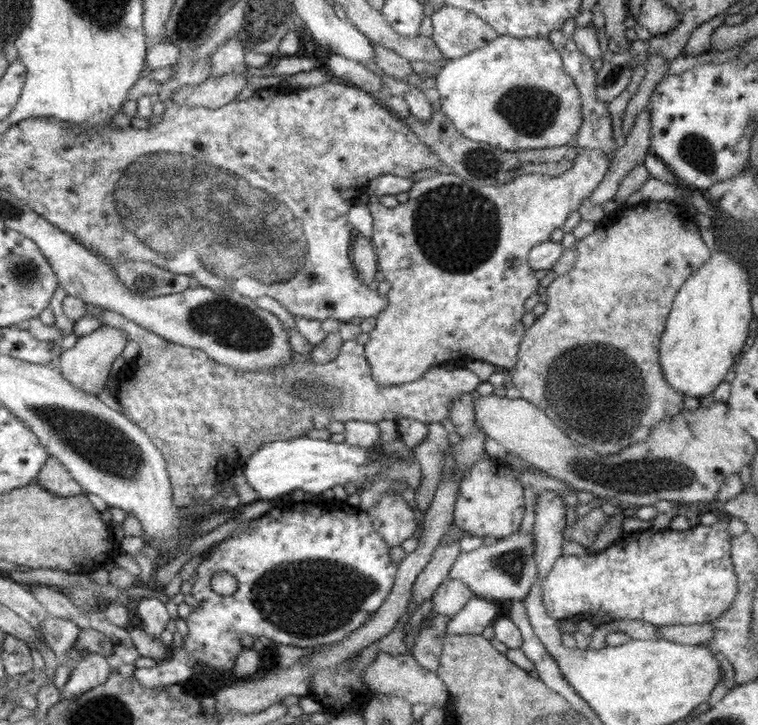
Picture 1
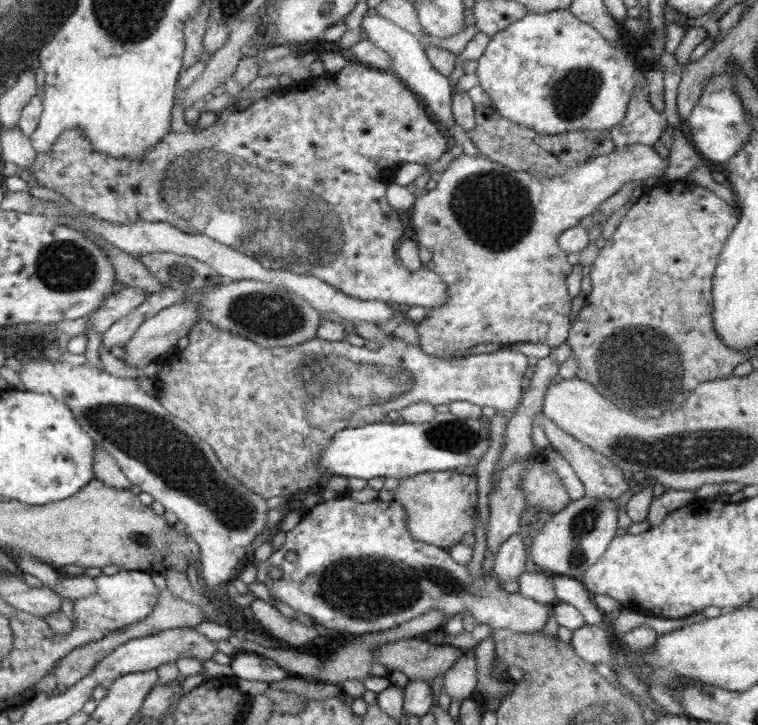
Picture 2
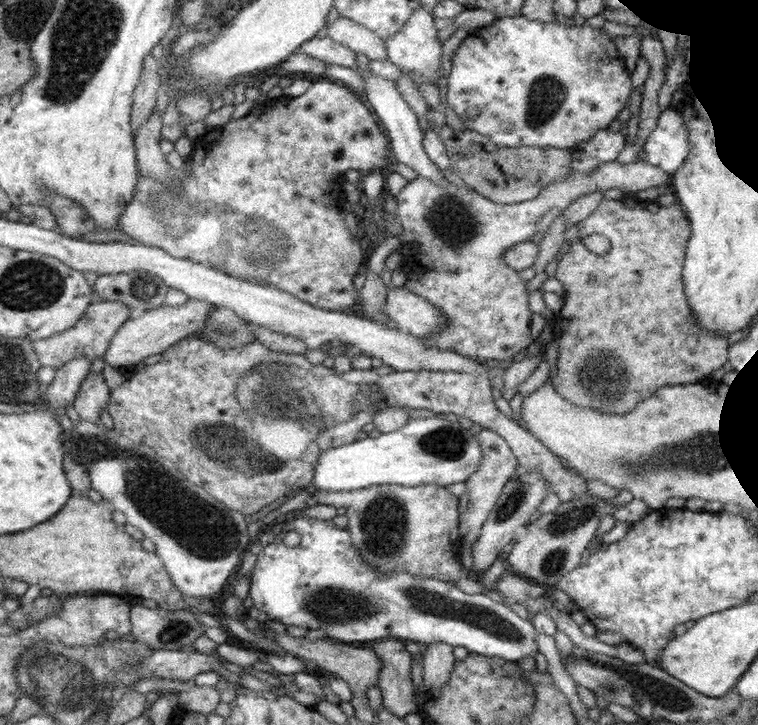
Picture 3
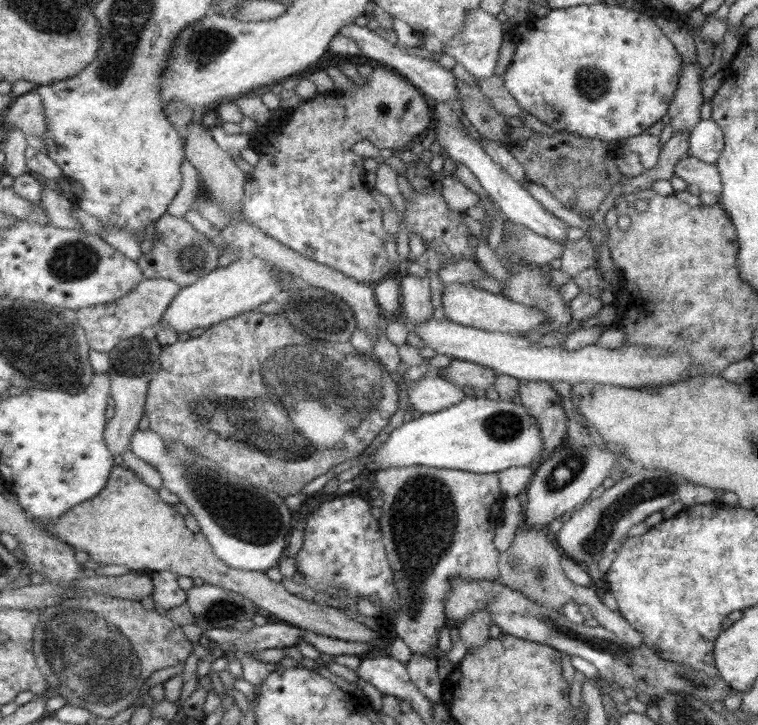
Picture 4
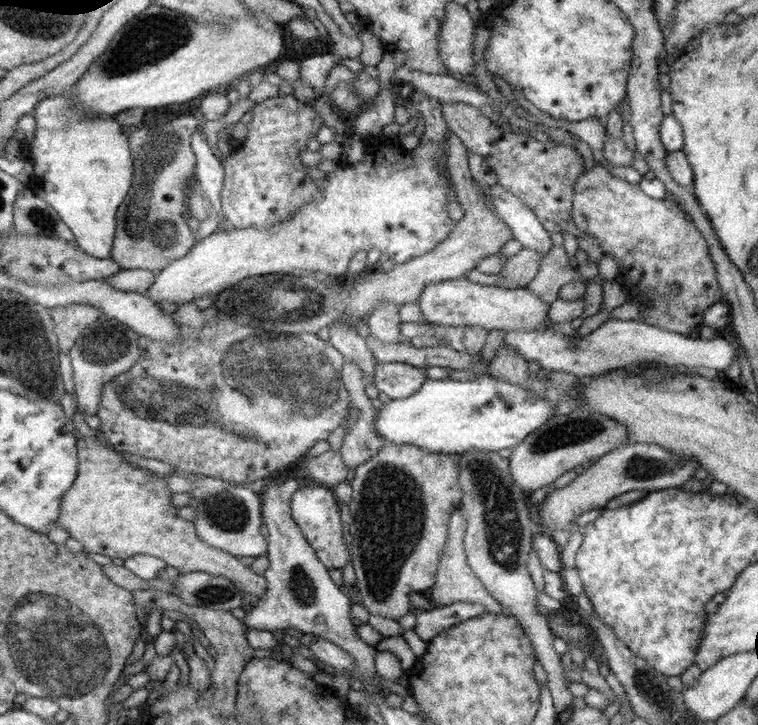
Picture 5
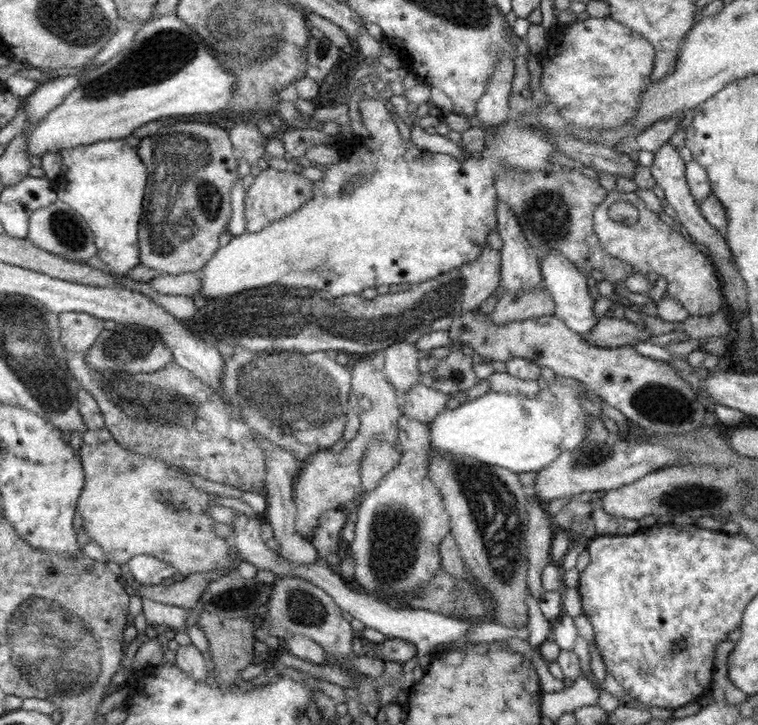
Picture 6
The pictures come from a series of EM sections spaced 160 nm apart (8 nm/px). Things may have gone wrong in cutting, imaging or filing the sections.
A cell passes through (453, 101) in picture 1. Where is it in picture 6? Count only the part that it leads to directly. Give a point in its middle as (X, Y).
(593, 71)

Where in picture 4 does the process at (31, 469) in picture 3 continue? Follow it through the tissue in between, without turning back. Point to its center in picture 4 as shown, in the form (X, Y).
(47, 445)

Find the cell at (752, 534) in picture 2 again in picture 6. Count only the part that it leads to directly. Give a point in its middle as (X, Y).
(659, 601)

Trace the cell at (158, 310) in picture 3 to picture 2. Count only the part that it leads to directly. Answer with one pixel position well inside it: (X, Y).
(157, 335)

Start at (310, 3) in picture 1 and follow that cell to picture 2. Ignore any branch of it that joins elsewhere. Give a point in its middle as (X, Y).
(405, 51)

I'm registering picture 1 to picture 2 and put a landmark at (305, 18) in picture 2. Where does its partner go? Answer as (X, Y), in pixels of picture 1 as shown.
(275, 29)

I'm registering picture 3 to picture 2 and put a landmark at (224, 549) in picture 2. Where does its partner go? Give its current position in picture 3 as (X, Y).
(191, 568)

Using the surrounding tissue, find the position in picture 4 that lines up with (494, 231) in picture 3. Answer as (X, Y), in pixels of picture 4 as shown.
(535, 218)

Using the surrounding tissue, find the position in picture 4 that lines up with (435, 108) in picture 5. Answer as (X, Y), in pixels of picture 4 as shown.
(477, 123)

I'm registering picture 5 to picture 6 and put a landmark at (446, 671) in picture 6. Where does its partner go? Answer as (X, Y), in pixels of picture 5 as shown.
(451, 650)

